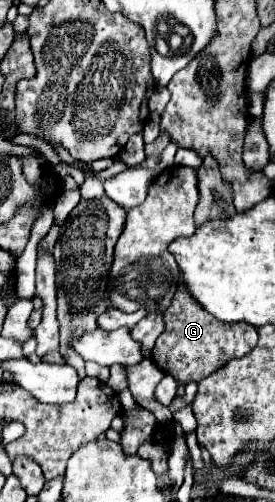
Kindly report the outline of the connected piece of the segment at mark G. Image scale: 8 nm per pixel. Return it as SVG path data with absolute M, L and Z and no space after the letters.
M179 288L173 296L171 306L165 310L165 332L155 342L153 362L173 378L181 382L199 382L205 376L221 370L229 360L249 354L257 344L257 328L245 322L225 324L207 314L185 288Z

